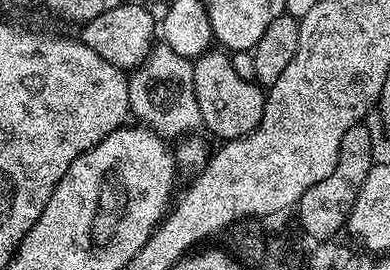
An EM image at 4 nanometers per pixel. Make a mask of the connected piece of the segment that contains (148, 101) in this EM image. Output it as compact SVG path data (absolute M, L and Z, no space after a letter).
M166 43L154 44L148 57L130 72L128 101L130 114L164 138L181 137L202 126L192 60L180 57Z

